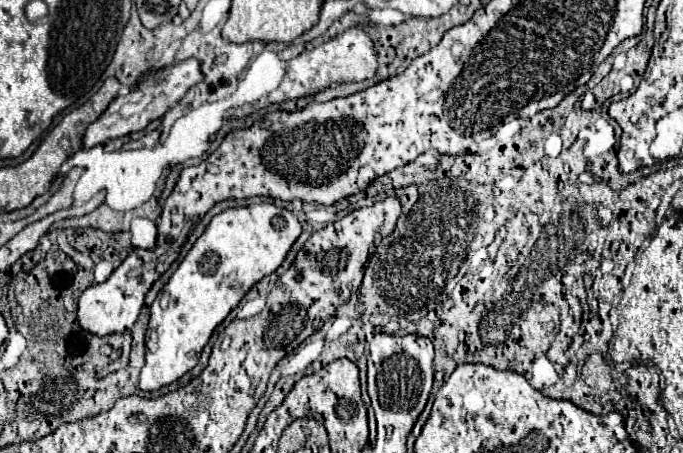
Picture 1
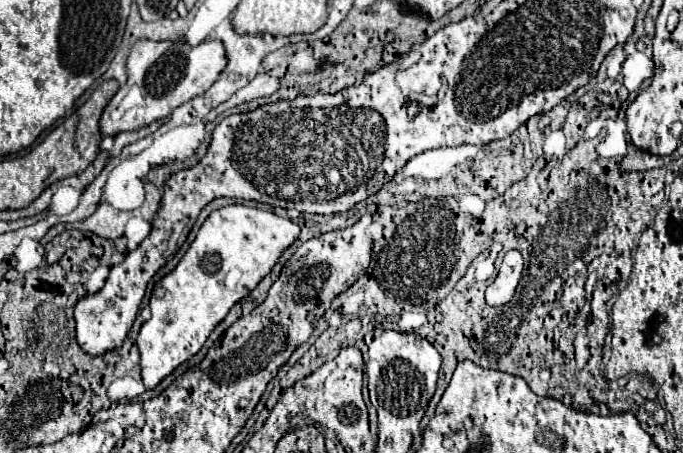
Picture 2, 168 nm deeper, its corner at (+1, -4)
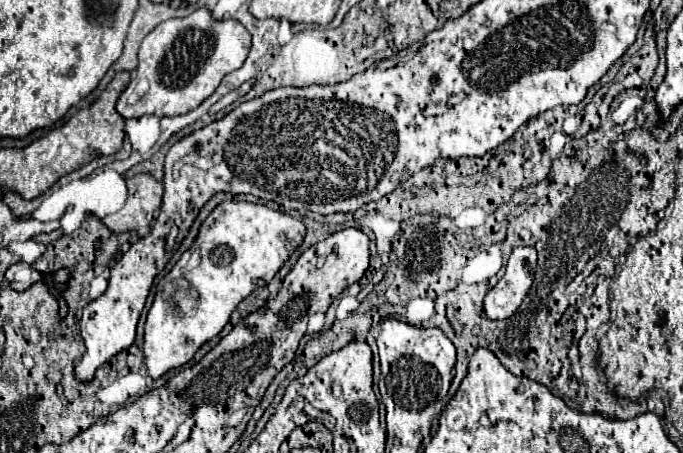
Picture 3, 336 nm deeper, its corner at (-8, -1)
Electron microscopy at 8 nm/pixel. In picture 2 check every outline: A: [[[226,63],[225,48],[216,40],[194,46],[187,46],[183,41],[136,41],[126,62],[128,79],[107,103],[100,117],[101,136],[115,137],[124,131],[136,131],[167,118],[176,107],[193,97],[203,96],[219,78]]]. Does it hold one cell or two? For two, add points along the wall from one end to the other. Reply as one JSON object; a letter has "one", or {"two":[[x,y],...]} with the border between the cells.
{"A":"one"}

